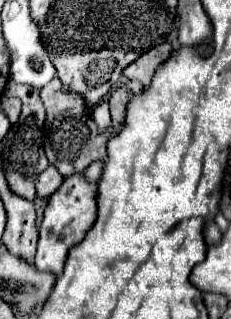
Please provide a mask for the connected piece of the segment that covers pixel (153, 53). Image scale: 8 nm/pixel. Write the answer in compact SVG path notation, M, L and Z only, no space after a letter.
M163 43L147 53L143 53L139 59L135 59L133 63L129 63L125 69L123 69L123 77L125 79L137 79L141 81L143 87L149 87L151 85L151 79L155 75L155 71L159 69L159 65L163 61L167 61L171 57L171 43Z

